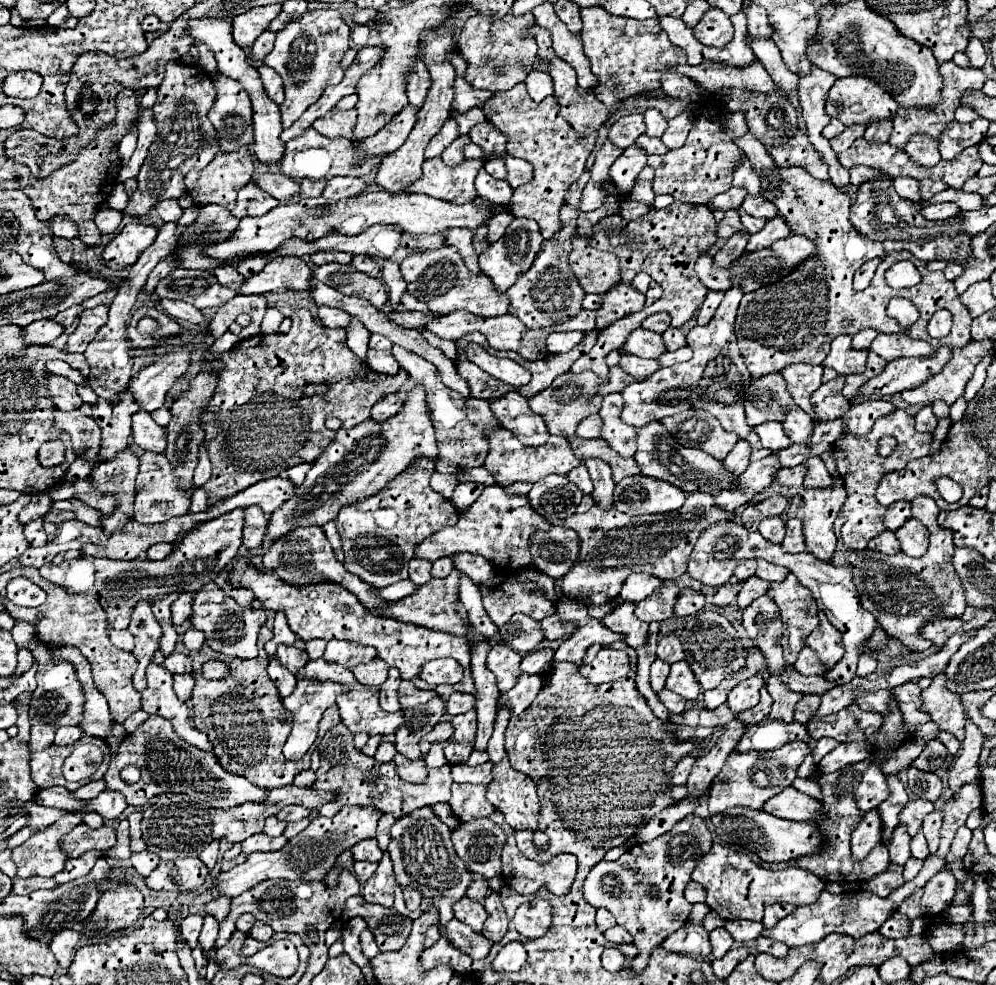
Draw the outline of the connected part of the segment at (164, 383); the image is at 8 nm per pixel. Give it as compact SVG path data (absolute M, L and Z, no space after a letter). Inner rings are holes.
M177 346L159 362L139 370L139 374L133 376L129 382L129 392L137 400L139 408L147 412L161 408L167 390L173 386L177 376L187 372L187 366L189 366L189 350Z

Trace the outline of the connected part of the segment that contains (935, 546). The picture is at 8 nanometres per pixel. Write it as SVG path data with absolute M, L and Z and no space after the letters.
M917 496L917 500L911 502L911 508L913 508L913 516L921 518L925 528L931 532L927 554L921 558L909 558L903 552L895 556L885 556L881 552L873 552L867 548L861 552L861 566L857 570L857 576L859 576L861 606L877 618L877 622L883 626L887 634L901 640L901 644L905 644L907 648L921 652L931 648L929 640L919 638L921 628L935 618L959 616L967 604L965 604L961 580L951 564L953 546L955 546L953 534L949 530L939 528L937 504L933 502L931 496Z

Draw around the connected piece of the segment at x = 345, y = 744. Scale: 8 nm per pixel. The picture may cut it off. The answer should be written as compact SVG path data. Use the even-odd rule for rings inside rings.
M337 724L321 738L319 754L321 766L315 772L317 780L311 788L325 792L341 792L337 800L329 800L329 804L321 804L321 808L317 808L321 816L335 816L343 806L375 806L383 814L393 814L395 818L401 818L421 806L448 802L451 796L451 764L429 770L425 784L403 782L397 776L397 768L393 762L381 764L375 758L369 758L361 750L357 750L353 746L353 734L343 724Z

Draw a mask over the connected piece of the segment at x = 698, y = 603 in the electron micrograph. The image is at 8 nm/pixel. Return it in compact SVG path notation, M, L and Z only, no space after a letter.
M687 590L679 594L675 602L675 616L689 616L693 612L699 612L703 606L705 606L705 596L701 592Z

